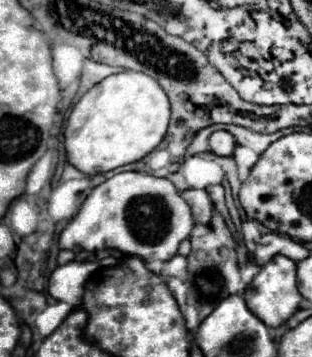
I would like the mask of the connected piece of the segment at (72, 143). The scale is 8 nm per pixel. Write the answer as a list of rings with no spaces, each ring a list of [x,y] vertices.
[[[133,70],[111,74],[73,106],[65,124],[67,160],[89,176],[137,162],[161,144],[169,118],[169,98],[155,78]]]

